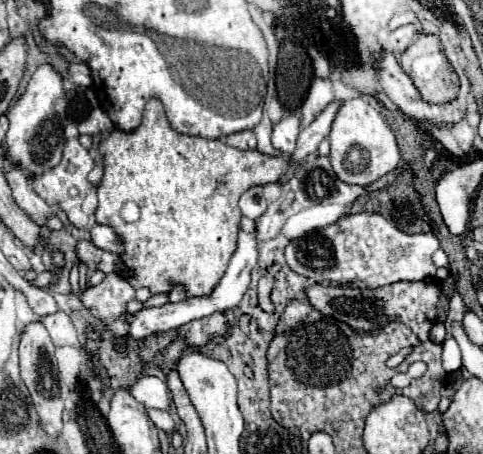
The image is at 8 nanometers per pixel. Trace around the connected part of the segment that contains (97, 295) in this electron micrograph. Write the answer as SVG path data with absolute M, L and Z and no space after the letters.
M71 273L73 293L79 295L81 303L89 309L93 317L97 317L105 329L113 335L113 345L121 357L127 355L127 303L135 299L135 289L119 275L105 275L105 279L95 285L81 289L77 283L77 273Z

